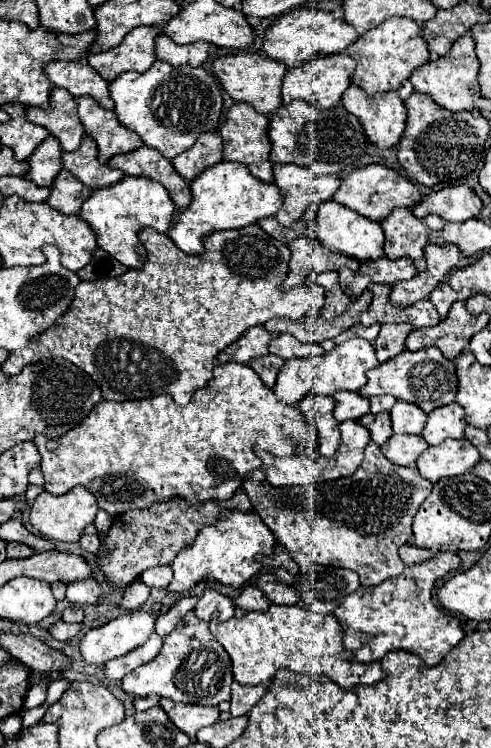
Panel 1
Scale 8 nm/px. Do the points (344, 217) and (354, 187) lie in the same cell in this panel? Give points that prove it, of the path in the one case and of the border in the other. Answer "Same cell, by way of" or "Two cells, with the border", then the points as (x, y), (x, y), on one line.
Two cells, with the border (333, 199), (339, 202), (339, 204), (344, 204), (347, 208), (358, 212), (361, 216), (381, 223)

